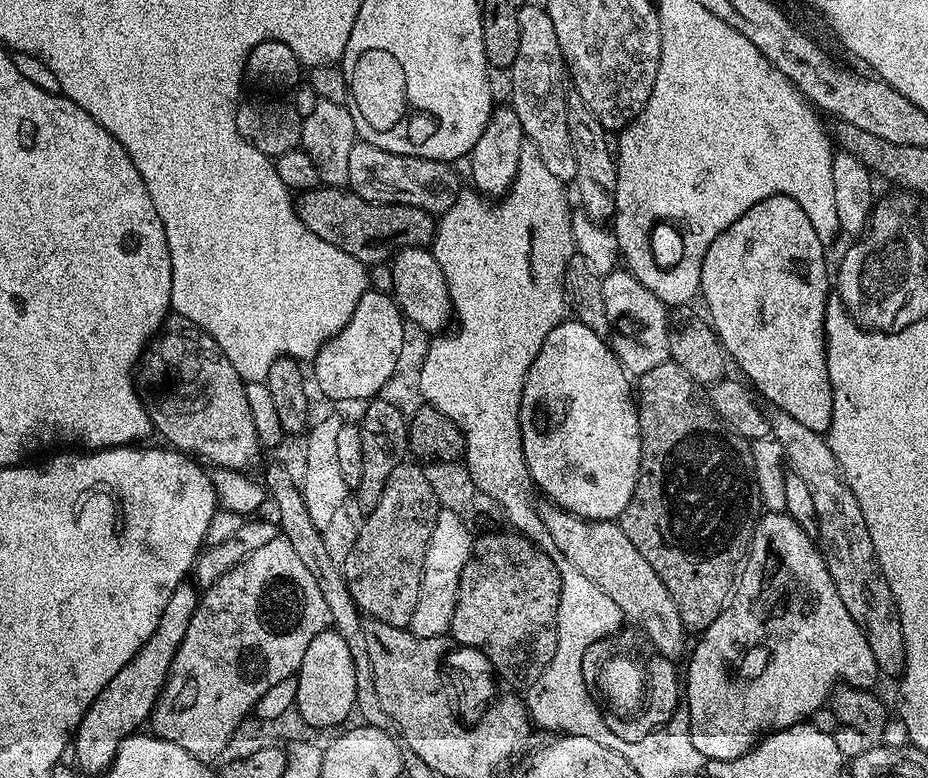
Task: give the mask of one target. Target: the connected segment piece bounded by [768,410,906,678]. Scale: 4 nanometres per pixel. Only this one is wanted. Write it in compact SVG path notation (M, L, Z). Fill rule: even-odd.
M779 410L768 416L768 427L771 439L780 443L787 467L796 472L810 489L816 515L815 535L820 536L820 555L830 570L830 578L834 578L838 598L842 598L846 610L850 610L850 618L854 618L862 634L866 634L866 642L870 642L877 669L883 675L885 672L893 678L899 677L906 662L900 615L894 594L890 594L890 586L874 554L874 542L870 542L870 530L866 530L866 518L862 518L862 506L858 506L858 498L854 498L850 486L844 481L828 441L821 433L802 426L802 422L797 422L790 418L790 414Z

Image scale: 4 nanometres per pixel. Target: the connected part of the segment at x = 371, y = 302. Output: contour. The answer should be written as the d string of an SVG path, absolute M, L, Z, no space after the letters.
M369 290L362 294L362 298L358 298L358 306L354 306L354 314L348 316L346 326L342 326L342 330L332 339L320 345L320 353L310 364L313 374L316 375L316 384L328 402L344 398L358 398L367 402L381 393L384 383L394 374L395 359L402 347L404 323L400 307L389 293Z

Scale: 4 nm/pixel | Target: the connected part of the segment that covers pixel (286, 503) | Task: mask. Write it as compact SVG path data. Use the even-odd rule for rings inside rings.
M272 464L262 475L262 483L267 495L276 503L276 512L280 515L278 528L285 540L294 546L298 553L298 558L302 558L302 563L306 565L306 570L310 570L310 575L314 577L314 582L318 582L318 590L322 590L322 598L326 602L328 619L331 627L340 632L342 638L350 648L350 654L354 660L354 675L357 682L357 694L355 711L359 714L365 725L370 728L383 728L385 730L393 727L392 719L382 710L382 701L378 699L378 690L374 690L374 670L370 666L370 654L366 654L366 634L364 633L364 620L362 613L357 608L354 598L348 589L348 582L344 578L341 565L332 561L332 556L328 553L328 544L323 540L321 529L310 522L310 514L306 510L303 491L292 481L292 476L280 464Z

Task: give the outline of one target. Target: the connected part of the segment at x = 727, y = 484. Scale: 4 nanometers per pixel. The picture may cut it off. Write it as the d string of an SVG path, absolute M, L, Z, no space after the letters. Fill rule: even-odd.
M665 362L665 364L653 363L646 371L639 373L634 384L634 396L636 399L636 413L640 423L640 441L642 442L642 454L640 455L640 473L634 494L630 498L630 506L618 517L618 523L626 538L634 542L634 550L642 554L642 558L654 566L658 578L666 586L666 590L671 594L673 602L678 606L678 614L685 629L694 630L699 634L718 618L720 613L725 611L730 597L734 591L734 585L738 579L738 573L748 555L748 548L752 545L752 531L756 529L758 513L761 511L760 492L756 489L756 475L752 469L752 450L745 446L740 437L730 434L729 429L718 419L715 411L707 403L696 400L692 379L686 375L676 364Z

